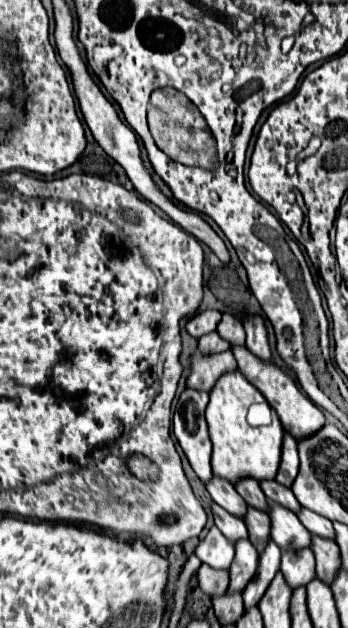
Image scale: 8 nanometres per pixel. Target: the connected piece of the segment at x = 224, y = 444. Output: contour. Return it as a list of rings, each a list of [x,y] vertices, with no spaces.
[[[231,370],[223,374],[215,386],[209,392],[211,400],[205,410],[205,418],[209,424],[209,436],[213,442],[213,474],[227,478],[231,484],[235,484],[239,478],[251,476],[255,480],[263,478],[275,478],[279,460],[281,460],[281,440],[283,440],[283,428],[273,414],[273,422],[269,426],[251,426],[247,422],[247,408],[255,402],[265,402],[265,396],[241,374],[241,370]]]

